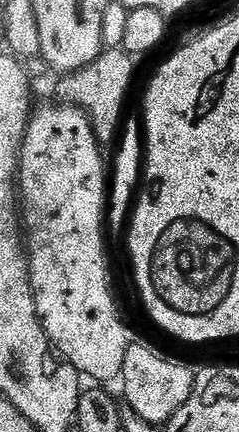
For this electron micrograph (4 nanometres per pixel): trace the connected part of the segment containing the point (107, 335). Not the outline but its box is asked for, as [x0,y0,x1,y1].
[17,102,129,382]

